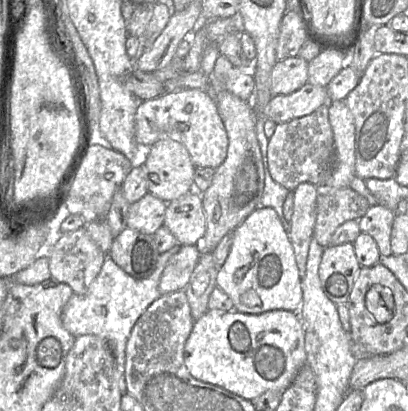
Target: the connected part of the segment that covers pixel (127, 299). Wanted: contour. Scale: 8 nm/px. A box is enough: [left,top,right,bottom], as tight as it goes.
[62,243,181,394]

